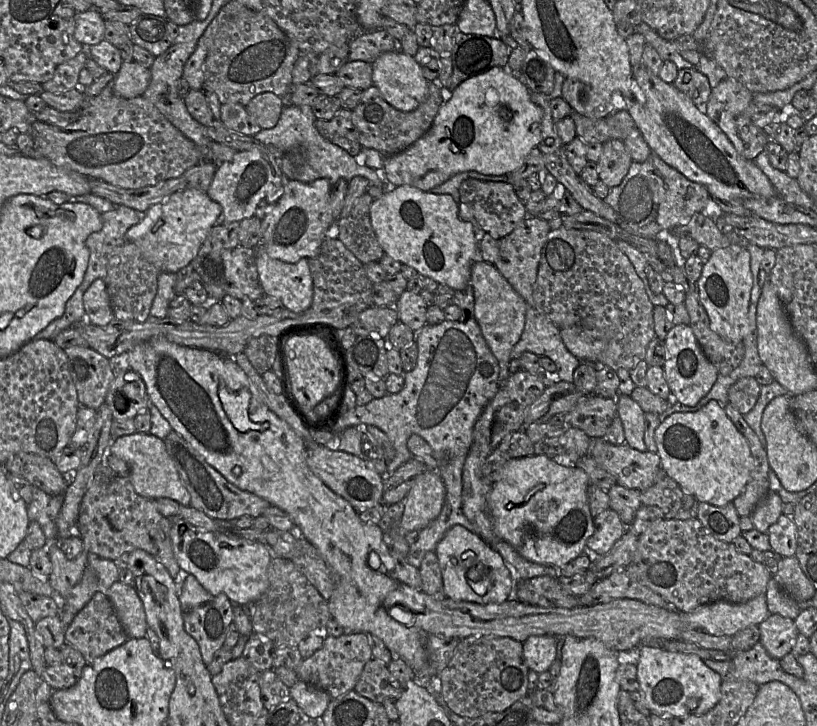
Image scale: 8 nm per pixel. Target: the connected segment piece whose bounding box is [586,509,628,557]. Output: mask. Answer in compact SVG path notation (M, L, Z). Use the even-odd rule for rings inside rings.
M607 509L594 519L595 530L588 539L587 552L594 557L600 557L610 552L614 544L627 531L626 526L617 512Z

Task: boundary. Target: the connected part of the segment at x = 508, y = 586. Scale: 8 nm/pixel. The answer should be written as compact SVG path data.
M451 527L438 542L436 549L446 598L481 605L503 603L514 595L517 578L501 555L477 533L465 527Z

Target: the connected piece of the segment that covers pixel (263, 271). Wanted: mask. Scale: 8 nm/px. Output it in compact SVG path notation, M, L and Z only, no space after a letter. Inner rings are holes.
M260 247L256 249L256 266L264 293L279 300L284 308L293 312L303 312L313 301L313 279L308 259L296 263L286 263L271 258Z

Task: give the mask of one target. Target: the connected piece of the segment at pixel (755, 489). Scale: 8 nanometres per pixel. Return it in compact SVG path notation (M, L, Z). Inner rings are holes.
M731 403L724 406L725 413L731 419L738 431L748 441L753 458L753 468L750 477L741 494L733 504L740 517L751 516L758 503L769 490L769 471L771 469L767 451L761 444L757 434L751 429L742 415Z

